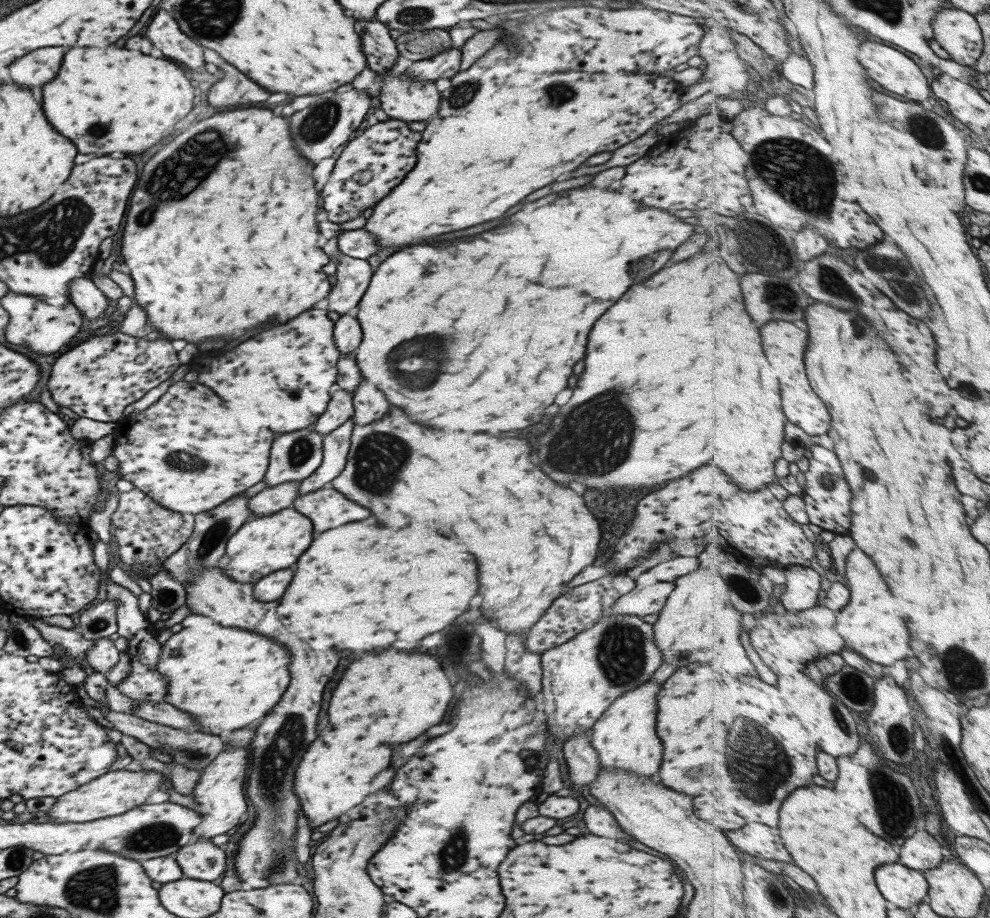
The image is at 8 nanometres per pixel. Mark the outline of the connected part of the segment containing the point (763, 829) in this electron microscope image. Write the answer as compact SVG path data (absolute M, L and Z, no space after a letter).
M749 822L744 828L728 831L726 834L747 857L794 862L794 856L784 844L780 828Z

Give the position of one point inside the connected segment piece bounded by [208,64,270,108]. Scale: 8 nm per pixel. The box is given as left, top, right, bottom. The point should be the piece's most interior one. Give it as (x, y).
(234, 89)

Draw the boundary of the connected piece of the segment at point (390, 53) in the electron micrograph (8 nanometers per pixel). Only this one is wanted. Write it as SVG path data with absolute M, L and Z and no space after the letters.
M374 17L364 22L358 34L362 38L367 66L377 74L388 74L399 56L395 40L390 37L390 29Z

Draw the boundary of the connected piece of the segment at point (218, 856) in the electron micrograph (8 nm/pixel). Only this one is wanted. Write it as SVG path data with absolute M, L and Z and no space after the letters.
M212 842L189 843L173 857L186 878L214 882L226 870L226 852Z

